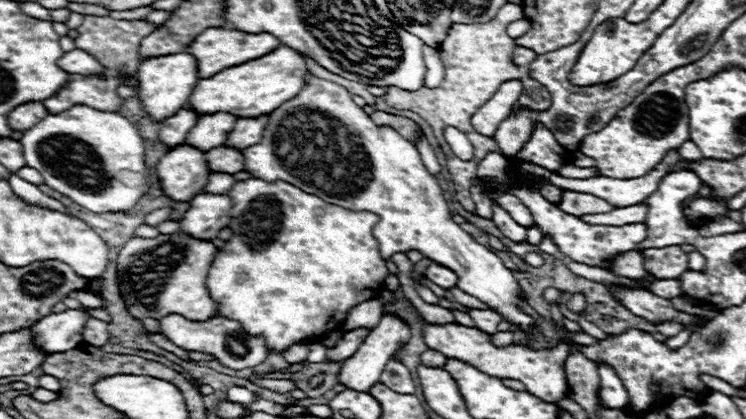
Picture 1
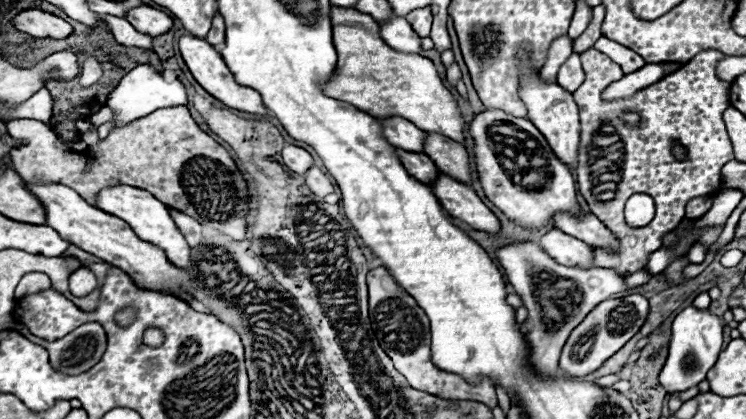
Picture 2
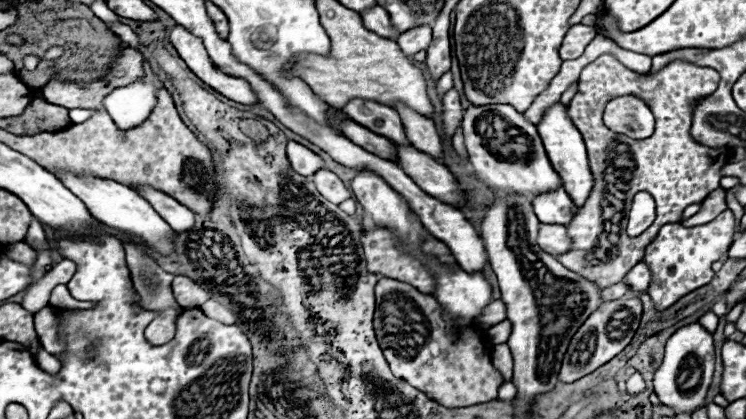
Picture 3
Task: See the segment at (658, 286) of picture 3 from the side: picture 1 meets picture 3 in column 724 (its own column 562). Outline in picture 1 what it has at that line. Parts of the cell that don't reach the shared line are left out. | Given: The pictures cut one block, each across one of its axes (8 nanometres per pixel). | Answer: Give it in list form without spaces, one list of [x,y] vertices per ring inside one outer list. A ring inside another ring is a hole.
[[[514,178],[506,180],[504,182],[506,192],[518,196],[520,200],[524,200],[524,204],[528,204],[528,208],[530,208],[536,224],[542,228],[542,232],[552,234],[558,250],[574,262],[580,262],[580,264],[586,264],[586,266],[604,266],[604,262],[610,260],[612,256],[616,256],[618,252],[634,250],[636,244],[640,240],[644,240],[646,234],[648,234],[648,226],[644,222],[628,224],[628,226],[592,226],[592,224],[586,224],[580,218],[562,212],[556,204],[550,204],[538,190],[516,184],[516,182],[518,180],[514,180]]]

